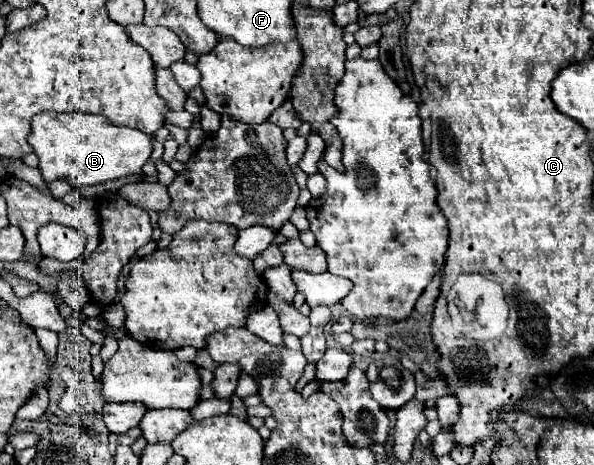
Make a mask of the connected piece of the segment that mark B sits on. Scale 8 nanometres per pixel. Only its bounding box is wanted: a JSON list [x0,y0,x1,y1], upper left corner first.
[29,111,153,185]

